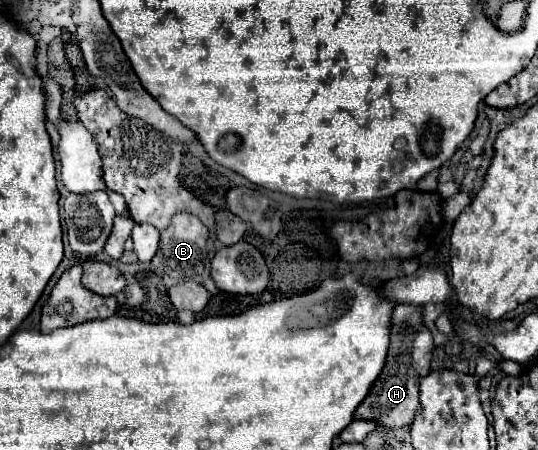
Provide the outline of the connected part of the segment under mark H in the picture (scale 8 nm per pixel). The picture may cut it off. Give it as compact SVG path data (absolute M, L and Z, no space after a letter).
M399 304L393 310L393 322L395 322L395 330L391 334L391 350L389 350L387 366L383 368L383 374L379 376L375 388L371 388L371 394L357 408L355 418L381 422L383 426L389 426L389 428L401 428L401 426L411 424L415 414L421 410L419 382L431 370L433 336L427 330L427 326L423 324L421 306Z

